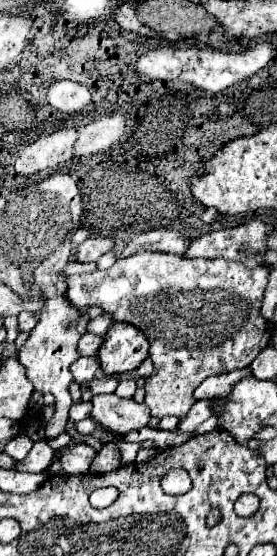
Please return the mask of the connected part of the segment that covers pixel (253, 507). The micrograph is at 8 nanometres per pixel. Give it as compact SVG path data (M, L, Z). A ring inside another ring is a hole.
M242 495L234 505L234 512L240 517L249 517L254 514L260 505L256 495Z

